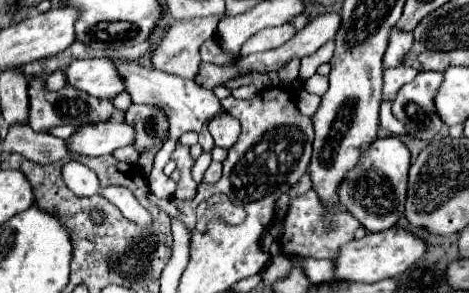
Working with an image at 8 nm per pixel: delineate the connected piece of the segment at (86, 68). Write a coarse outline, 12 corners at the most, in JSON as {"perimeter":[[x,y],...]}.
{"perimeter":[[112,59],[72,61],[70,87],[114,99],[124,91]]}

